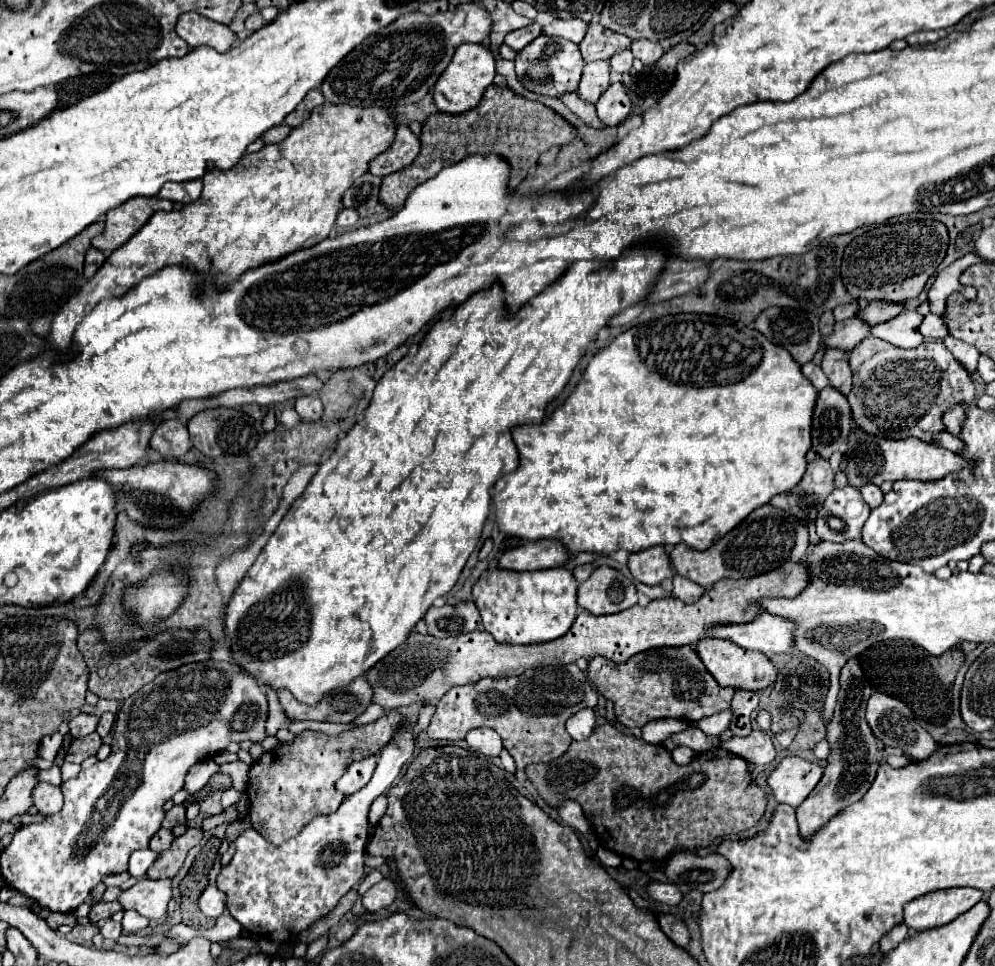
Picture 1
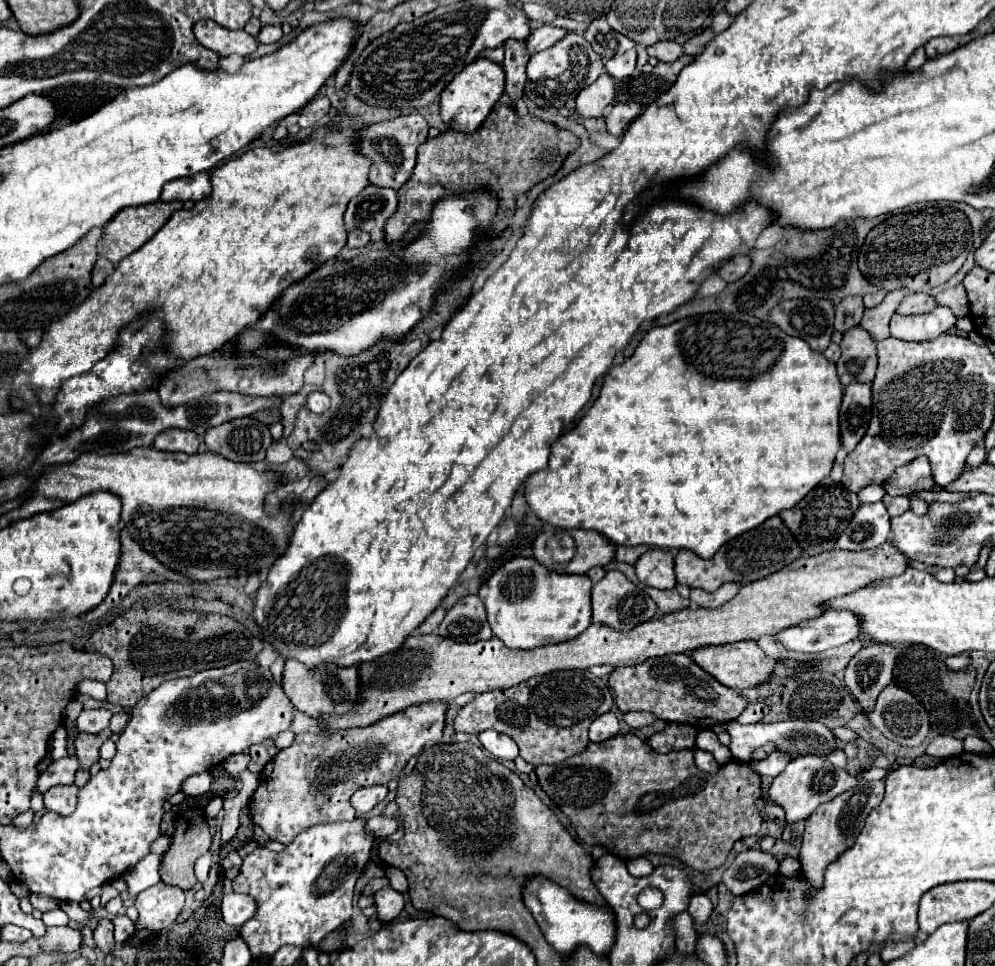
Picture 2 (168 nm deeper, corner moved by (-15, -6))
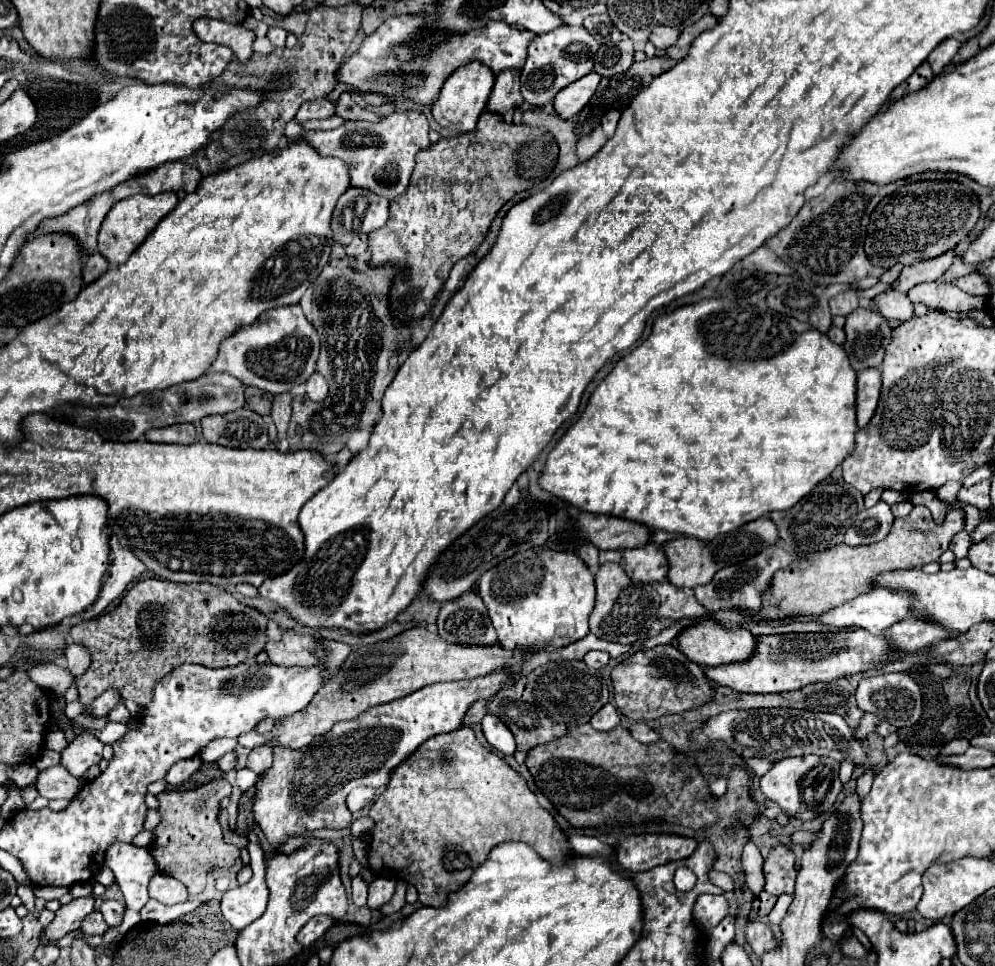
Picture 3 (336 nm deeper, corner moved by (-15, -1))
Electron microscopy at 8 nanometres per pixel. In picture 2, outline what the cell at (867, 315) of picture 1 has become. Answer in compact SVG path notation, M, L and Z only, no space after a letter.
M911 293L903 303L899 303L897 313L901 315L911 315L911 313L929 313L937 307L937 301L929 293Z

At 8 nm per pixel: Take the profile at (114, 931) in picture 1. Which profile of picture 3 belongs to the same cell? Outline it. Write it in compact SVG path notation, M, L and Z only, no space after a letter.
M105 900L105 902L101 904L101 914L103 914L107 926L117 928L117 926L123 922L125 906L123 906L121 902L115 902L115 900Z

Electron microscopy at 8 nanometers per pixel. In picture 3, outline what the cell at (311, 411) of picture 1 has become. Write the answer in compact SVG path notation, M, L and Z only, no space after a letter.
M311 374L311 378L305 382L307 386L307 396L313 400L313 402L319 402L327 396L327 380L321 376L321 374Z

